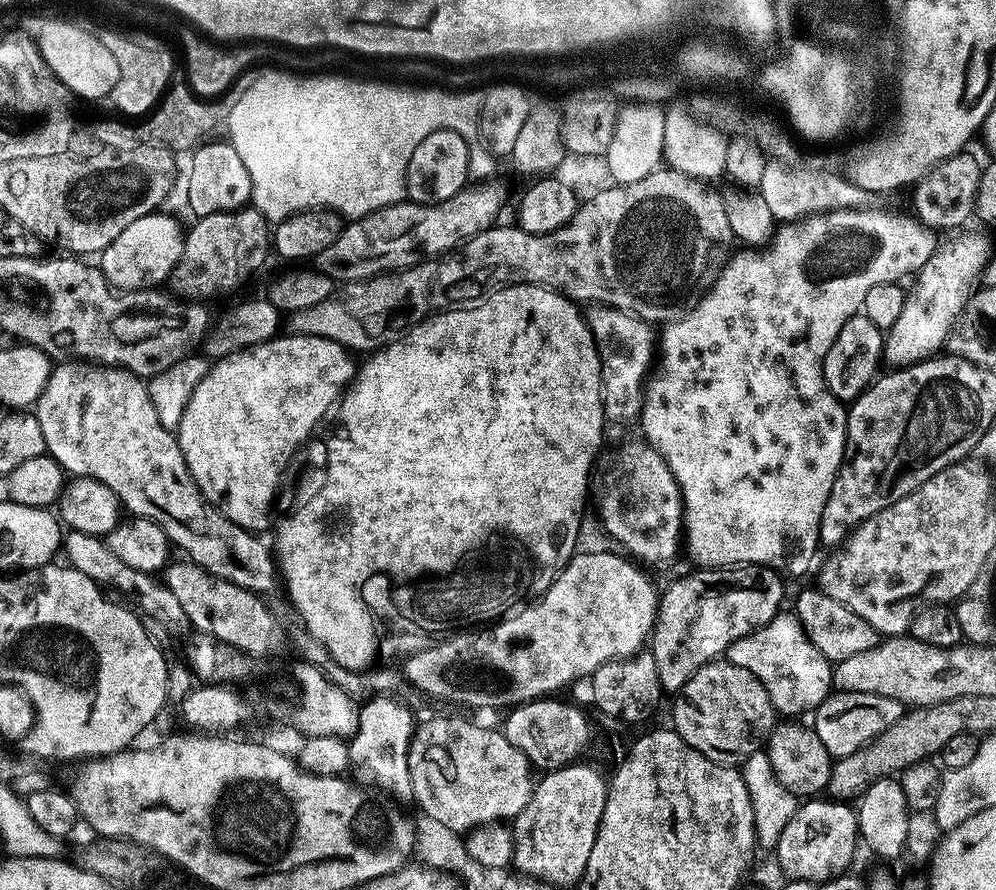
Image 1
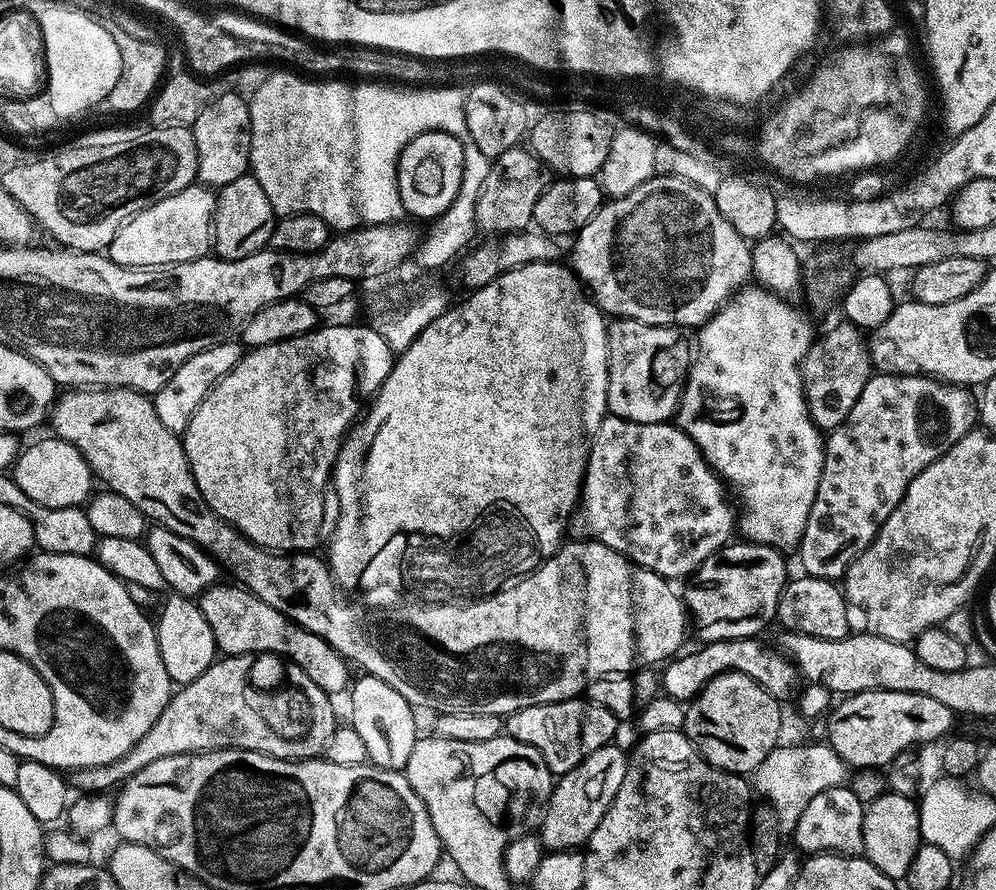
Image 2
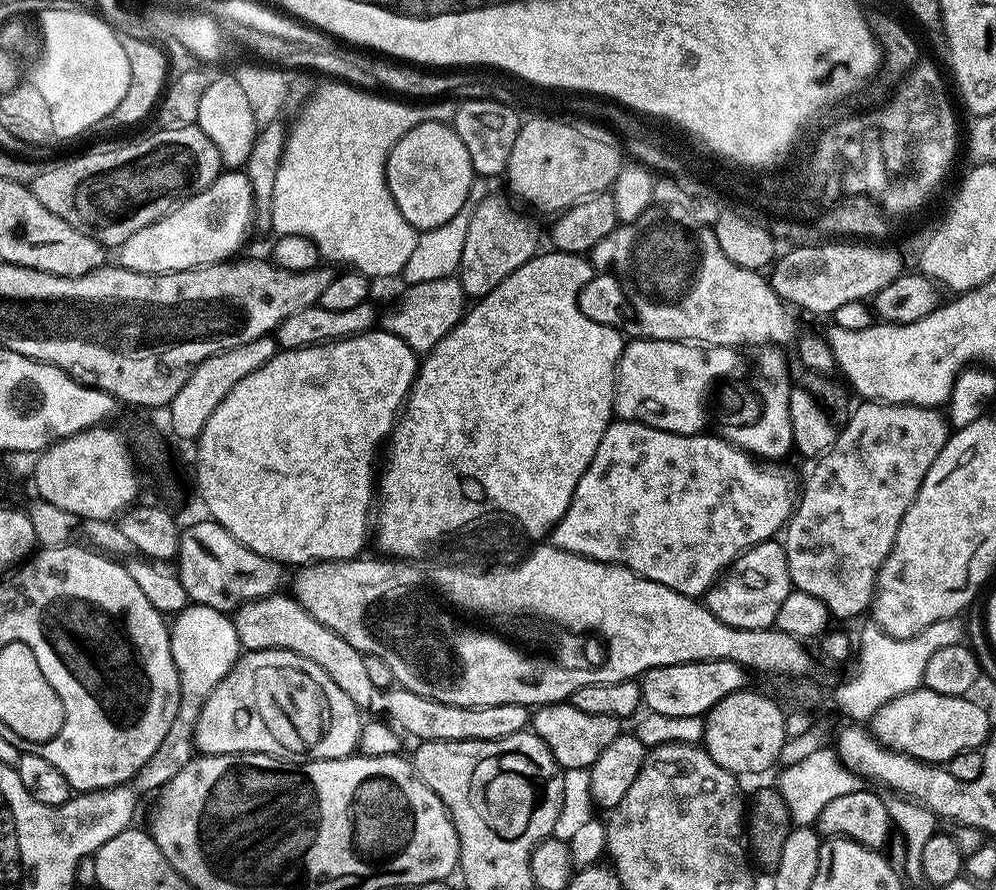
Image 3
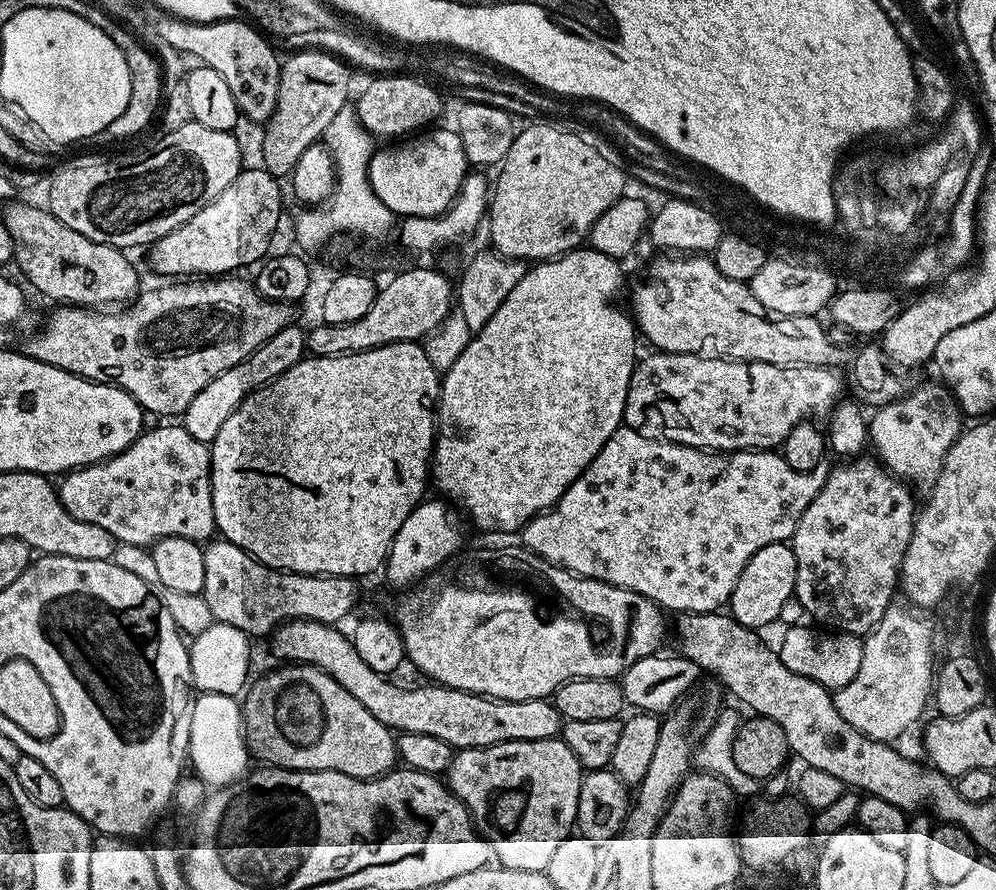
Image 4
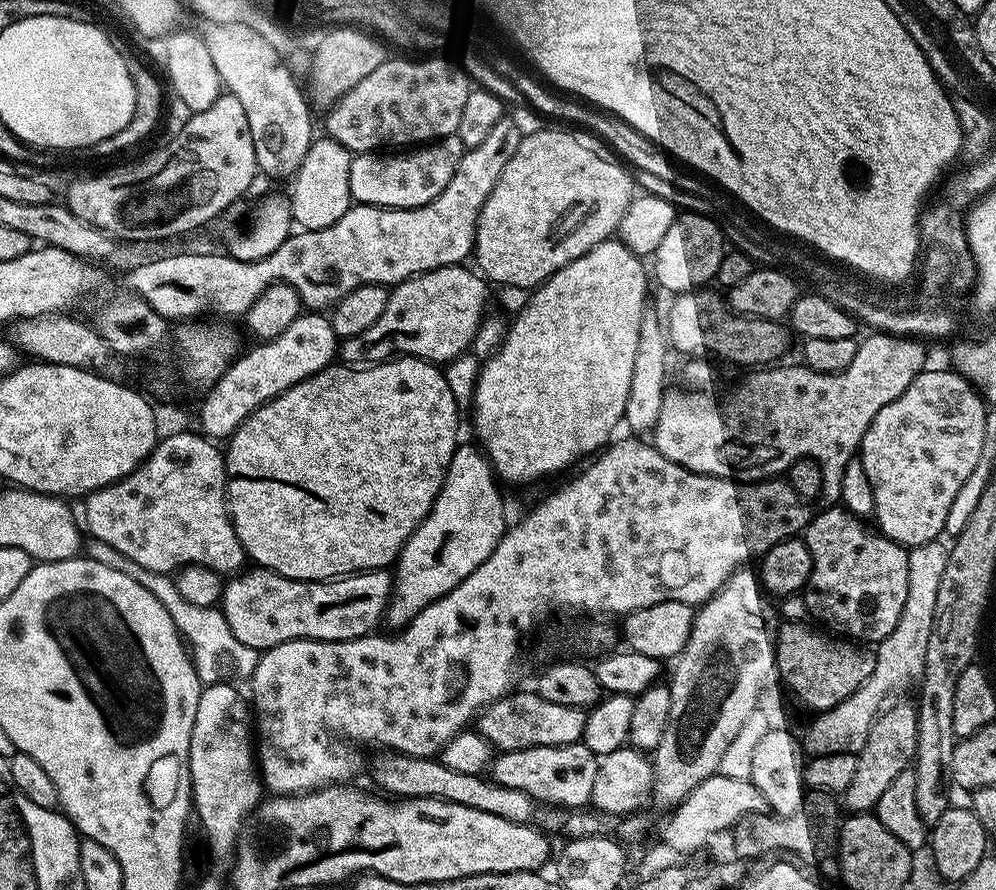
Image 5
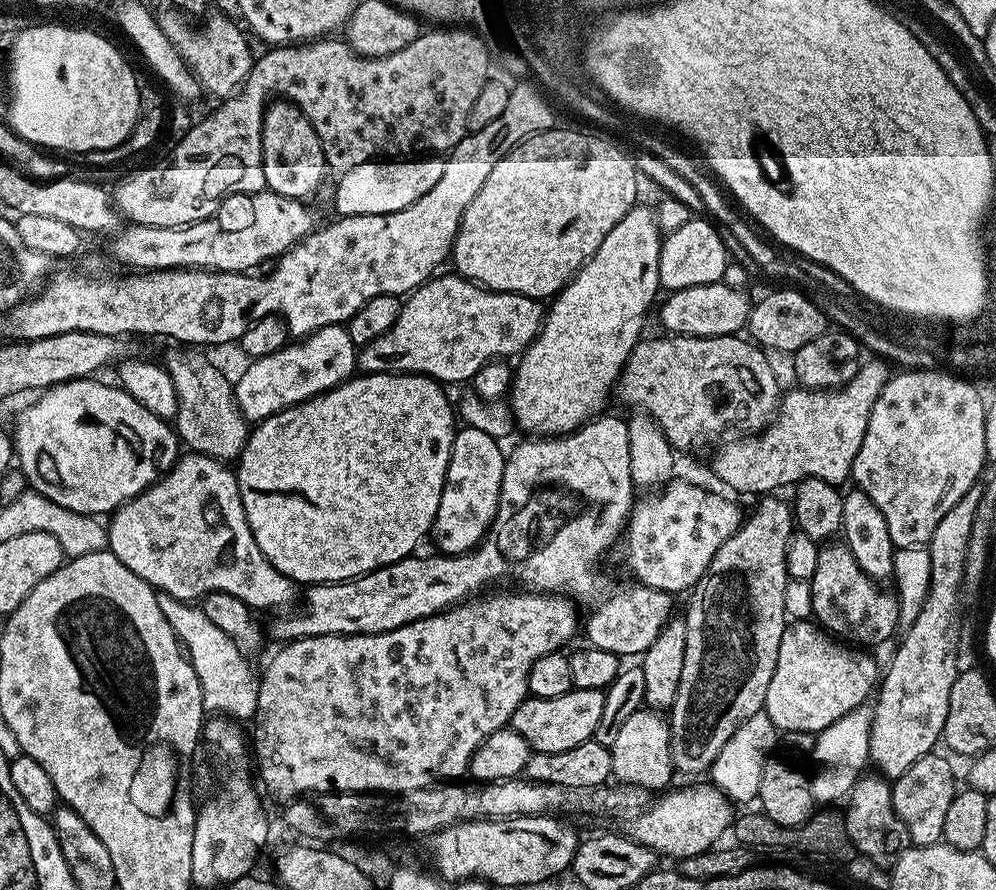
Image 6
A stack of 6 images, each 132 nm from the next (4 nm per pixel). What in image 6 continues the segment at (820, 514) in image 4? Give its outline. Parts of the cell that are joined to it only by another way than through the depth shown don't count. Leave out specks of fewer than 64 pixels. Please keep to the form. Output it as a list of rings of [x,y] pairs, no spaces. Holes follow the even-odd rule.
[[[828,542],[820,548],[818,566],[810,581],[815,623],[841,641],[856,646],[884,644],[895,634],[896,628],[901,627],[896,593],[889,589],[887,592],[884,586],[867,576],[844,542],[836,543]]]

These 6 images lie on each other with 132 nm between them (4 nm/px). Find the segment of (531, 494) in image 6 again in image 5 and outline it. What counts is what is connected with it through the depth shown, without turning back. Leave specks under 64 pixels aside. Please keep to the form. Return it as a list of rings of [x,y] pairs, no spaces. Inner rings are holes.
[[[259,566],[249,570],[241,571],[239,574],[233,575],[231,579],[225,583],[224,594],[222,597],[222,611],[224,617],[230,622],[230,630],[234,630],[234,638],[238,638],[238,642],[242,642],[246,646],[257,650],[273,648],[282,642],[290,642],[291,640],[353,640],[359,636],[369,635],[373,631],[372,628],[376,623],[385,619],[388,610],[388,601],[392,598],[392,582],[394,579],[393,573],[388,570],[373,570],[371,572],[358,572],[351,576],[342,576],[333,578],[327,582],[322,580],[291,580],[277,572],[271,572],[269,568]]]

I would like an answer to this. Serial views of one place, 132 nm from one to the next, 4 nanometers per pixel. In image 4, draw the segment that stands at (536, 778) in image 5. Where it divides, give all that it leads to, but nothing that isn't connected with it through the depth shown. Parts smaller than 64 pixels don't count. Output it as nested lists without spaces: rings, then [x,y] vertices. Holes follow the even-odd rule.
[[[557,738],[459,749],[446,773],[446,784],[468,807],[477,832],[494,845],[499,867],[546,873],[554,850],[577,827],[578,794],[585,775],[574,750]]]

